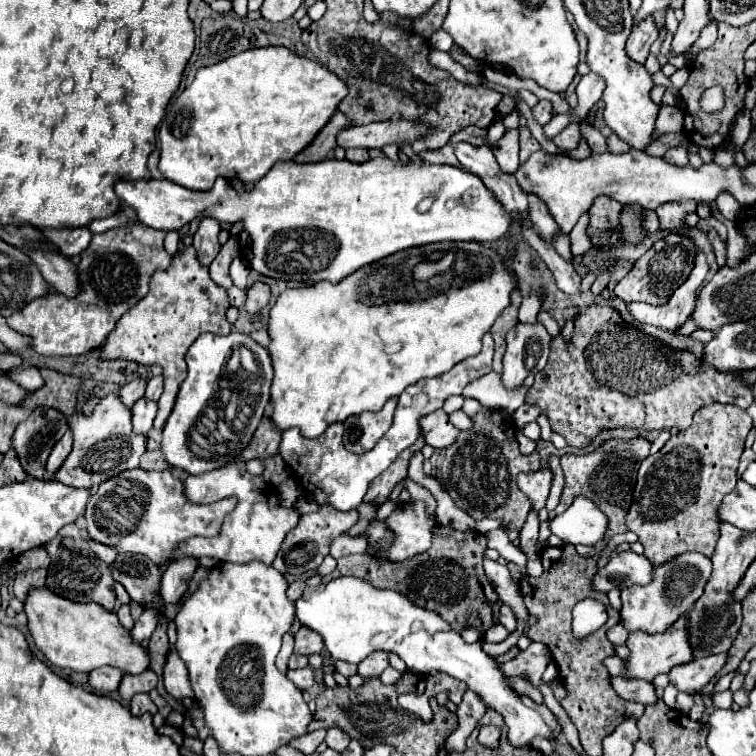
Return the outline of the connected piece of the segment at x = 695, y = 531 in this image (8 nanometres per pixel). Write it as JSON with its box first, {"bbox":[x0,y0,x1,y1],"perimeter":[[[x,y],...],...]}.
{"bbox":[626,403,754,565],"perimeter":[[[712,403],[696,411],[694,423],[688,429],[672,435],[658,453],[648,455],[640,463],[636,489],[634,489],[634,501],[626,515],[626,525],[632,533],[638,535],[640,543],[644,545],[644,555],[648,555],[648,559],[654,565],[662,565],[670,561],[672,557],[688,553],[688,551],[700,551],[706,557],[714,553],[714,547],[720,535],[718,507],[724,495],[732,491],[738,483],[738,473],[736,473],[738,459],[744,451],[744,441],[752,427],[754,423],[744,409]]]}

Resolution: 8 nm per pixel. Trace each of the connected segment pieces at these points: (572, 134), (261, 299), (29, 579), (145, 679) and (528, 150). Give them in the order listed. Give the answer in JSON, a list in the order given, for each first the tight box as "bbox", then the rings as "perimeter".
[{"bbox":[554,123,582,151],"perimeter":[[[572,123],[572,125],[568,125],[558,137],[554,137],[554,143],[556,143],[560,149],[572,151],[572,149],[576,149],[576,145],[578,145],[580,139],[582,139],[582,135],[580,135],[580,125],[578,125],[578,123]]]},{"bbox":[246,283,270,315],"perimeter":[[[254,283],[248,289],[248,299],[246,299],[246,311],[256,315],[264,305],[270,301],[270,287],[266,283]]]},{"bbox":[14,569,46,603],"perimeter":[[[36,569],[36,571],[16,575],[16,579],[14,579],[14,595],[16,595],[16,599],[24,603],[28,591],[44,587],[44,581],[46,581],[46,569]]]},{"bbox":[118,669,158,701],"perimeter":[[[146,669],[140,675],[124,675],[118,693],[124,701],[130,701],[136,693],[150,693],[152,689],[156,689],[156,683],[158,683],[156,673],[152,669]]]},{"bbox":[518,127,540,163],"perimeter":[[[520,127],[518,143],[520,143],[520,163],[524,163],[524,159],[528,159],[534,151],[540,149],[540,143],[530,135],[528,127]]]}]

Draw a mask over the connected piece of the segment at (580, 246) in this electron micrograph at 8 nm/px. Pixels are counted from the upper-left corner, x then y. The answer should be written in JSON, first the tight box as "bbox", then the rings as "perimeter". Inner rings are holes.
{"bbox":[569,213,591,258],"perimeter":[[[584,213],[569,234],[571,252],[574,258],[586,252],[591,247],[589,239],[585,235],[588,223],[589,214]]]}

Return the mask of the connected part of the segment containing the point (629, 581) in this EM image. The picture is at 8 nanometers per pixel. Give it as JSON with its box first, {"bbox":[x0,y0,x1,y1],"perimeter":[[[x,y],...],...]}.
{"bbox":[592,551,654,593],"perimeter":[[[632,551],[618,553],[594,576],[592,588],[608,593],[614,587],[624,589],[630,585],[646,585],[652,581],[652,567],[654,565],[644,555],[636,555]]]}

